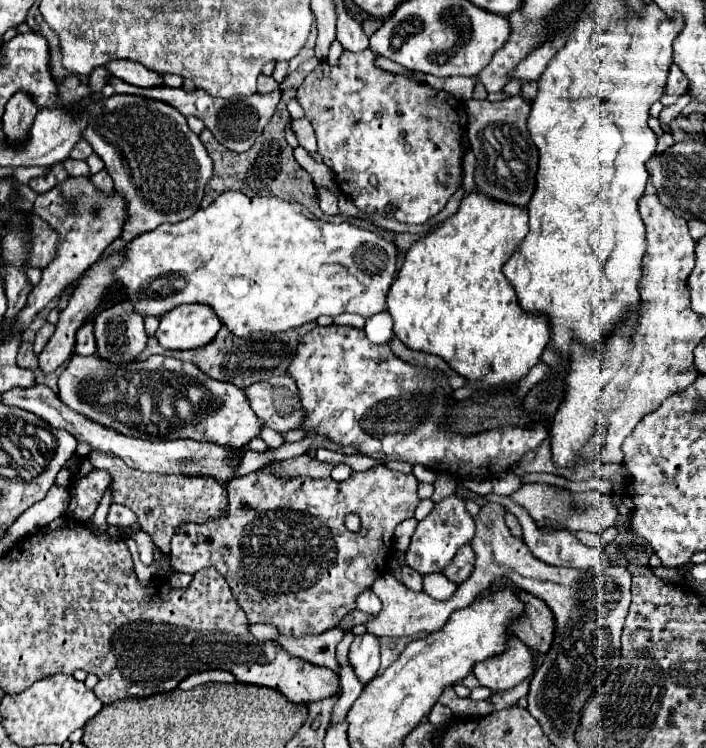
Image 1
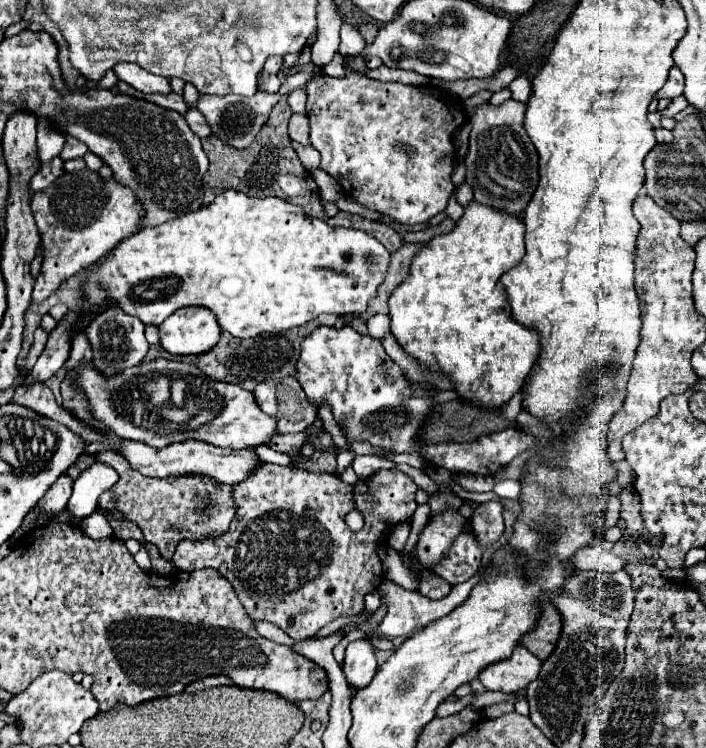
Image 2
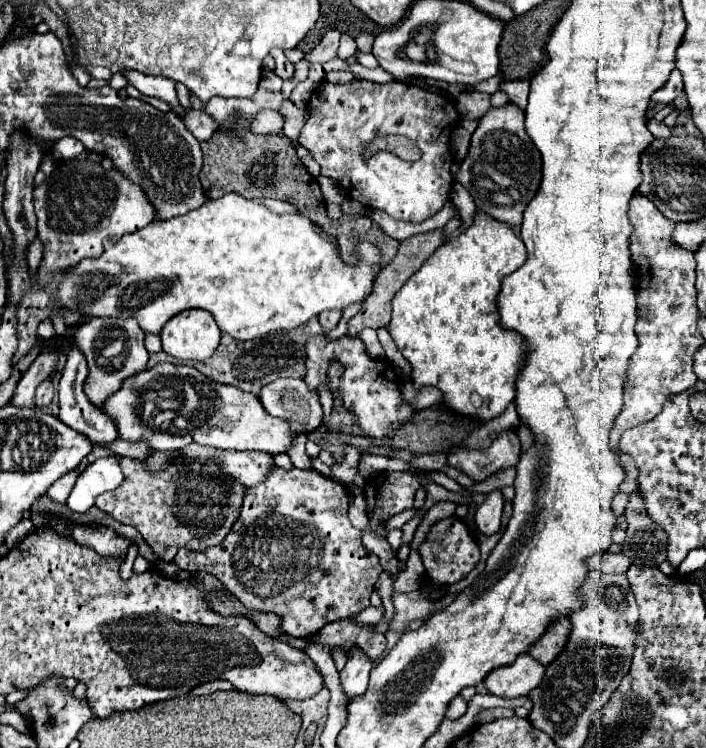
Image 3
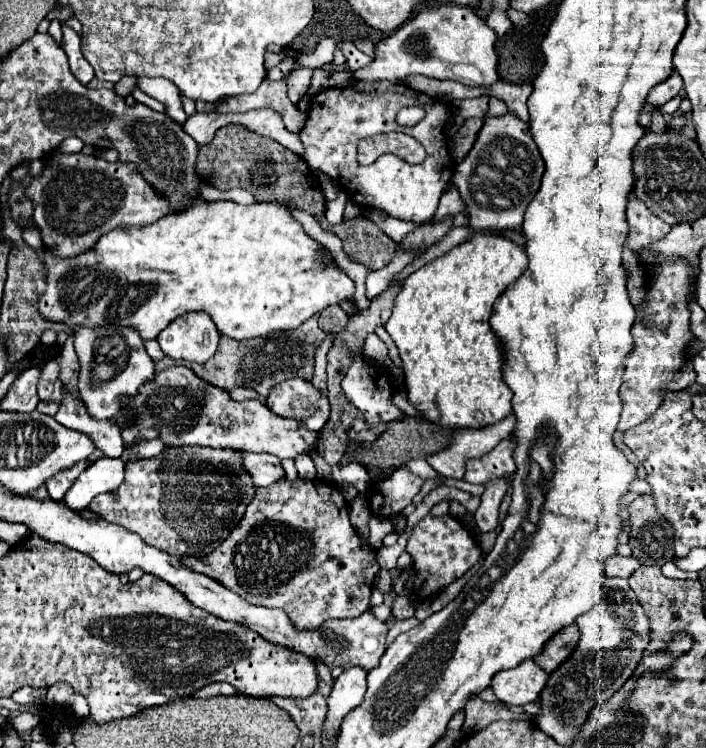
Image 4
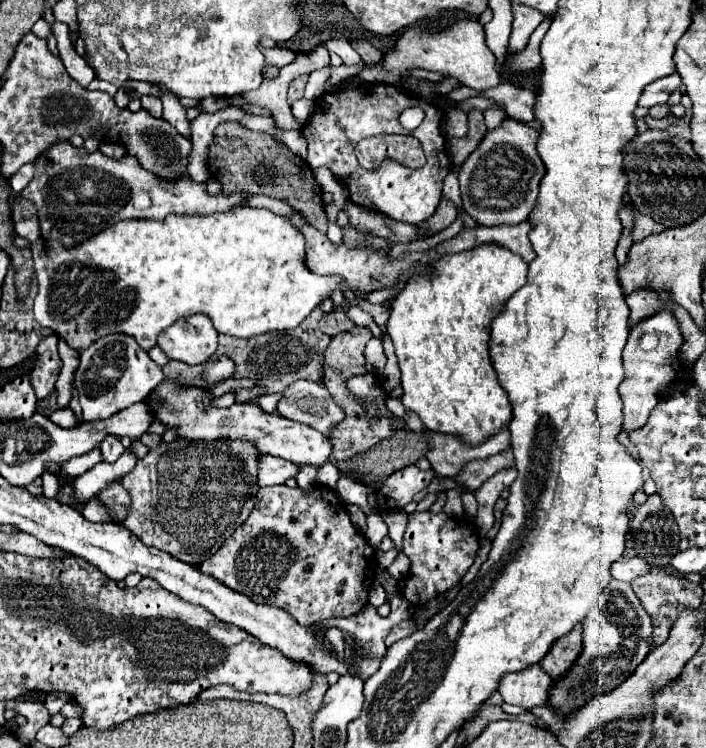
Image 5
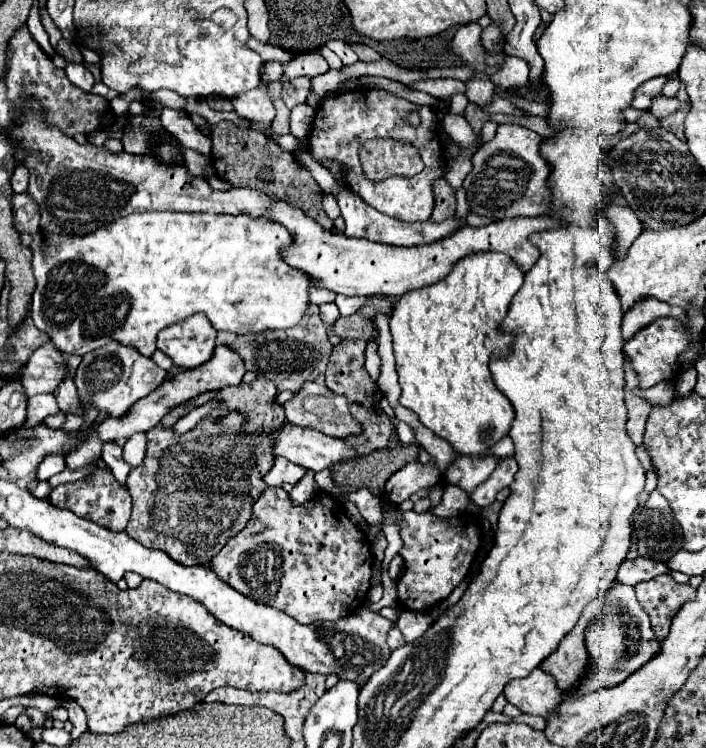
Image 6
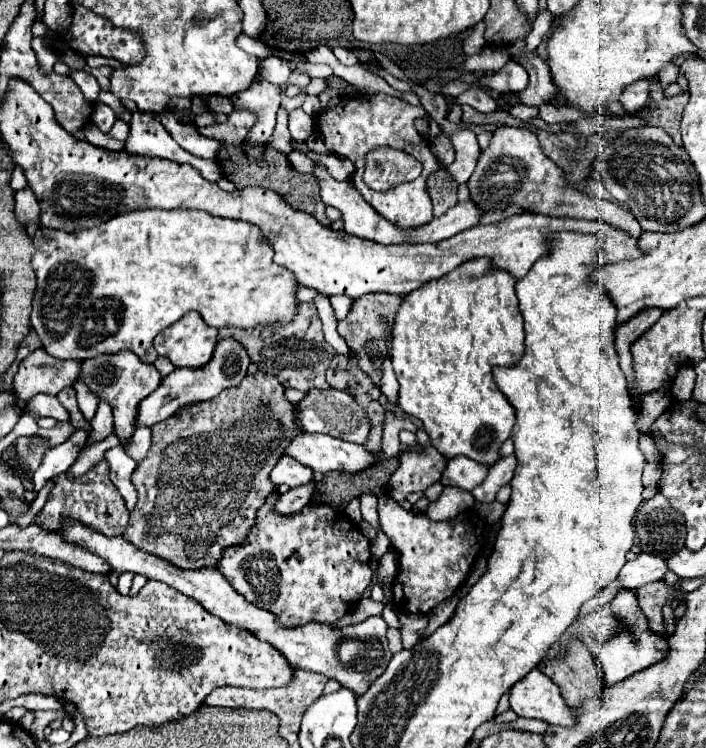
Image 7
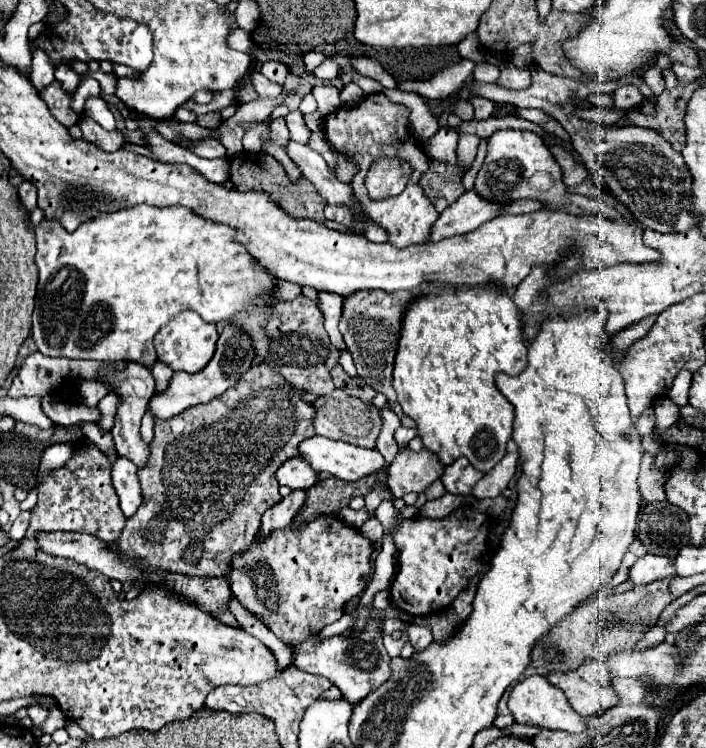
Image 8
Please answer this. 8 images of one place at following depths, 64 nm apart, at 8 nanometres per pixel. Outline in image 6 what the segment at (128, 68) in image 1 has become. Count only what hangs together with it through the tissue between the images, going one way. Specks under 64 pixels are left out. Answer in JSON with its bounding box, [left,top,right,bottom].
[160,108,212,156]

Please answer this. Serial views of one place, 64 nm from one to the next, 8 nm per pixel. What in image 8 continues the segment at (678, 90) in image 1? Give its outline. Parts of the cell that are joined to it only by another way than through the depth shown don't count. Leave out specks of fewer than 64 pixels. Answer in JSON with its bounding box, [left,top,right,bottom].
[612,86,644,112]

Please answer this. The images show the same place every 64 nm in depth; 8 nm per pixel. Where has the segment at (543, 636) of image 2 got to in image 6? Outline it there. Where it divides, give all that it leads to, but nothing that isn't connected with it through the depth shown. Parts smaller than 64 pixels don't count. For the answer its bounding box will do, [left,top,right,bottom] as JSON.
[540,612,590,692]

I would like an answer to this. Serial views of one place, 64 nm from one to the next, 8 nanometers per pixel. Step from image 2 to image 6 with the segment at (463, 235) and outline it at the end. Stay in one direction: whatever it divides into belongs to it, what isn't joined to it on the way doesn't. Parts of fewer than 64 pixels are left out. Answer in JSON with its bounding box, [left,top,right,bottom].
[390,252,524,456]

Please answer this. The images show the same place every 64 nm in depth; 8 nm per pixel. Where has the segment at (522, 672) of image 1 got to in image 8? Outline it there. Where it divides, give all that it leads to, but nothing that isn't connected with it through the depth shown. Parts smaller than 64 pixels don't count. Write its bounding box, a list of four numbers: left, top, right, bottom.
[508,676,586,732]

